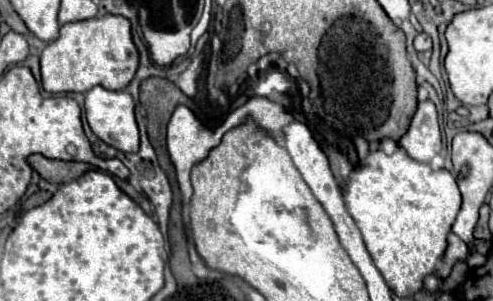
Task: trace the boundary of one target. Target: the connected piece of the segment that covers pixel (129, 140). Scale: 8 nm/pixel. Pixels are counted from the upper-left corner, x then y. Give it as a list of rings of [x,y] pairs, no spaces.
[[[96,86],[90,92],[86,92],[84,110],[86,110],[86,120],[92,128],[92,132],[100,140],[104,140],[108,146],[114,146],[116,150],[122,150],[122,152],[138,152],[140,136],[138,136],[138,126],[136,126],[136,118],[134,118],[134,100],[126,90],[114,92],[114,90]]]

